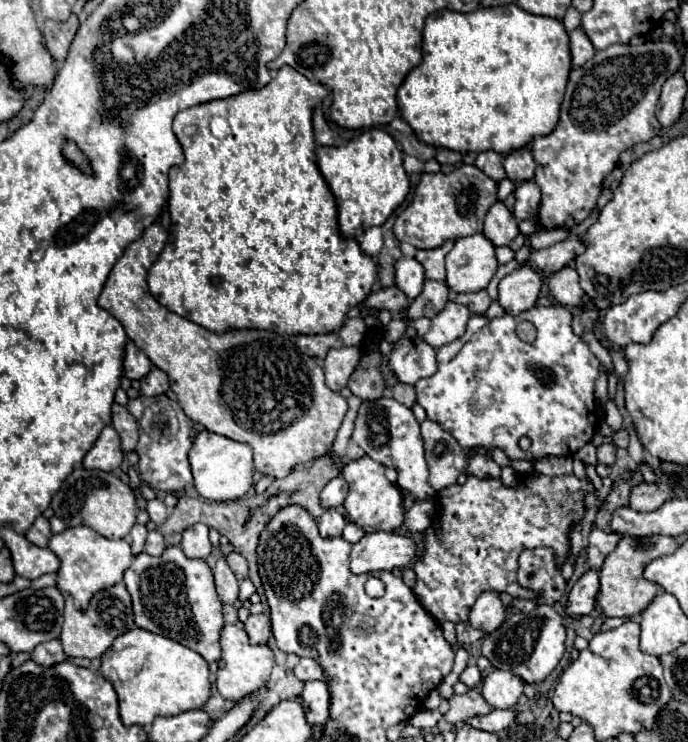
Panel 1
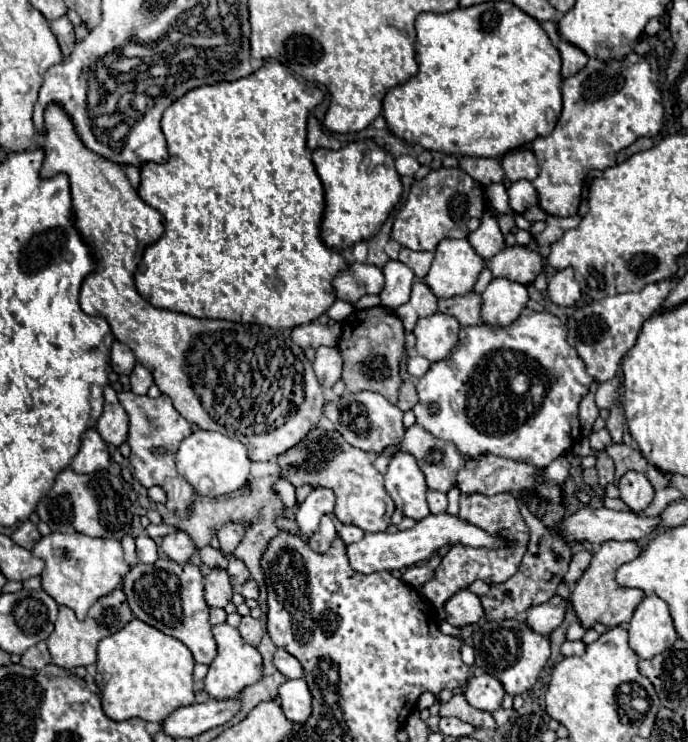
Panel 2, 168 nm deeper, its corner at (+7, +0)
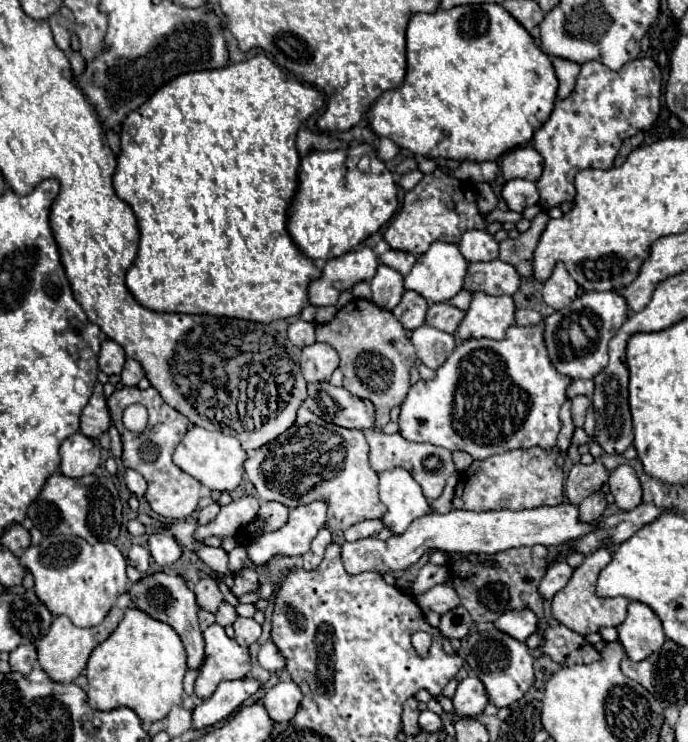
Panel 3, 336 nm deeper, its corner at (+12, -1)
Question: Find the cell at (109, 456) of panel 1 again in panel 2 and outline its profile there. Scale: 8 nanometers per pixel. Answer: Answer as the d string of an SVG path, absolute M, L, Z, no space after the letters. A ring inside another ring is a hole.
M89 429L81 437L81 449L71 465L77 473L95 473L109 467L109 449L97 429Z

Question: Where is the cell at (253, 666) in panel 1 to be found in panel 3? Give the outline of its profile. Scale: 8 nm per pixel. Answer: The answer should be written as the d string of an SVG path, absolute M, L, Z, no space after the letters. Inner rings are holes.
M212 624L204 630L204 642L206 658L194 682L194 694L202 700L210 698L222 680L246 678L250 672L248 650L228 638L220 624Z

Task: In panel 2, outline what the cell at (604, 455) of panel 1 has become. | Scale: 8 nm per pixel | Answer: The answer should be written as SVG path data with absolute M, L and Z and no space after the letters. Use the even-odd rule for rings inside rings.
M607 453L597 455L597 473L599 473L599 485L605 487L607 483L613 483L613 473L615 473L615 463Z

